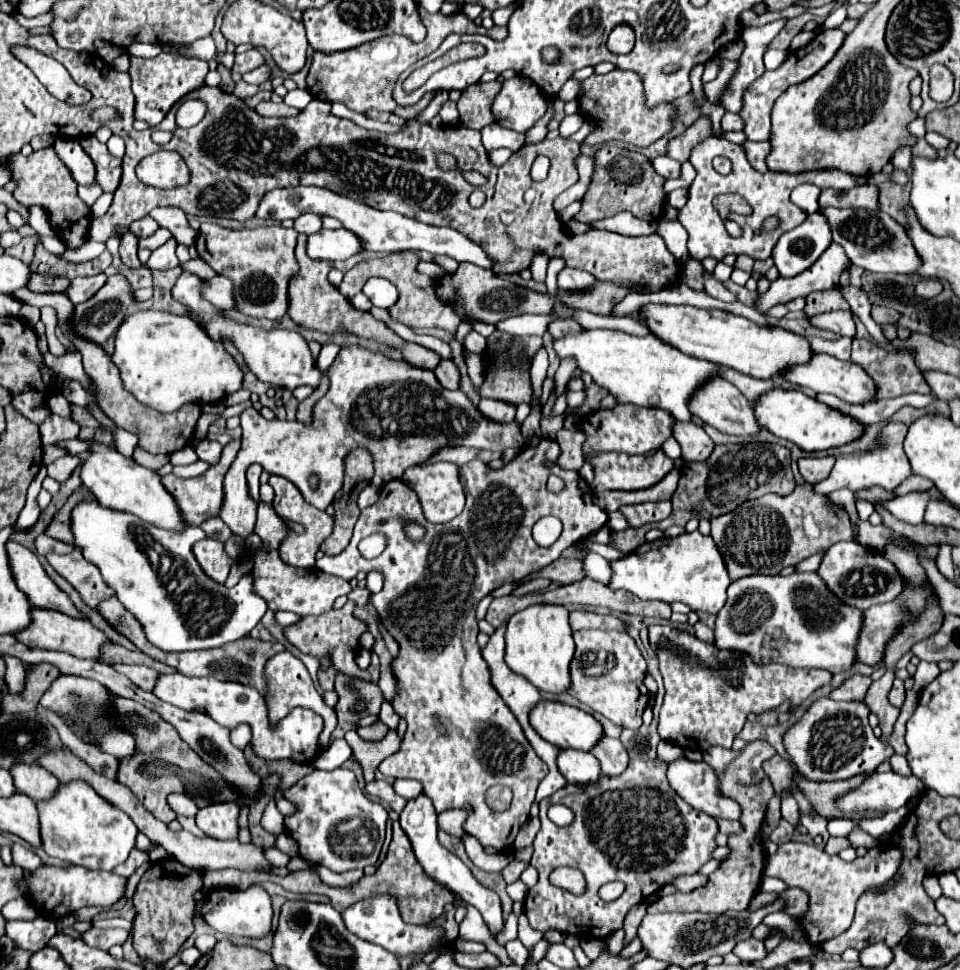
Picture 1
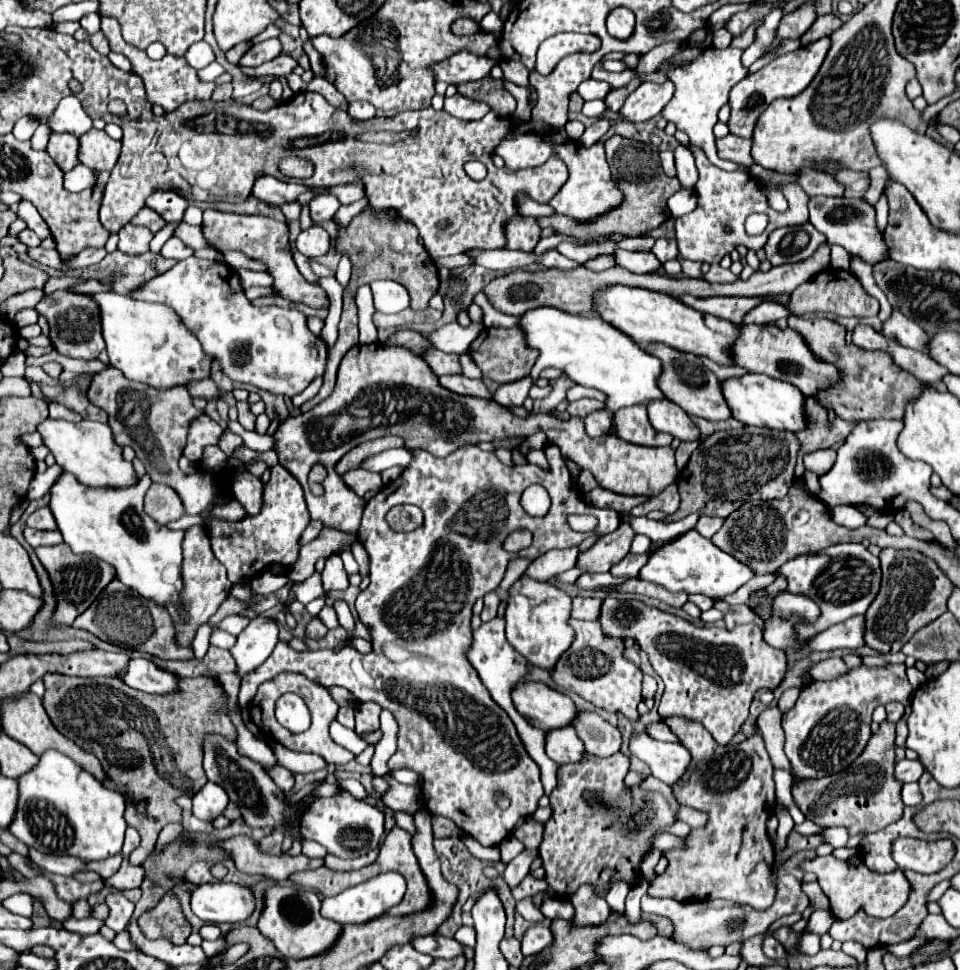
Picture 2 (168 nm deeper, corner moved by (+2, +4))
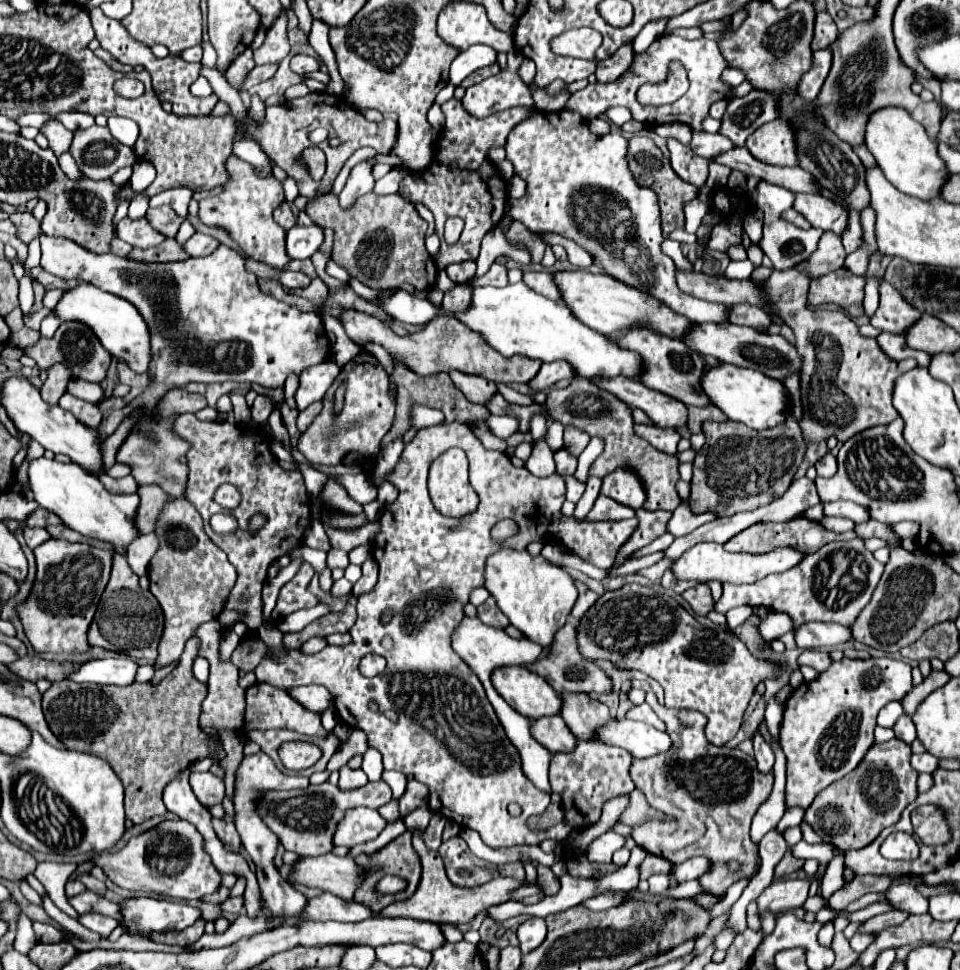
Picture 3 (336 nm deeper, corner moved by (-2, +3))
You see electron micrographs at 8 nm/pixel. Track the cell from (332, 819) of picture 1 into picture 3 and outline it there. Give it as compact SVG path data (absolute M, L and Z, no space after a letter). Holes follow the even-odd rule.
M350 808L346 810L344 818L338 822L334 832L334 844L354 848L362 842L370 842L378 838L384 830L386 820L380 816L378 810L372 808Z

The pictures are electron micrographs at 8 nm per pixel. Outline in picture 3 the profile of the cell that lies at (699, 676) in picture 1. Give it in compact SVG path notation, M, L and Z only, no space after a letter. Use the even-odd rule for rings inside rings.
M638 584L606 592L596 600L596 604L578 624L578 646L582 648L584 656L590 656L594 660L612 660L618 668L636 668L658 680L664 688L668 708L692 708L702 712L708 718L706 738L714 746L724 746L736 736L742 724L742 714L748 708L756 686L768 678L780 678L784 668L788 666L772 660L754 658L736 634L702 626L670 594L654 592L652 588L644 588Z

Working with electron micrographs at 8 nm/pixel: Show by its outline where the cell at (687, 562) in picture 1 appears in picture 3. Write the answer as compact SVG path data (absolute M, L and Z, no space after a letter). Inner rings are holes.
M700 542L686 550L678 560L672 562L670 570L678 580L696 580L696 582L712 582L718 580L720 584L752 584L754 580L760 580L772 572L784 572L798 564L802 560L802 552L794 552L794 548L776 548L774 552L768 552L766 556L754 556L754 554L732 554L722 548L722 544L708 544Z

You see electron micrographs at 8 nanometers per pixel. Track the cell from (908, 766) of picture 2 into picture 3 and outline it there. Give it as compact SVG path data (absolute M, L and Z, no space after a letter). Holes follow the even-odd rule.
M922 752L922 754L912 754L912 768L916 772L934 772L938 768L938 758L936 756L930 756L928 752Z

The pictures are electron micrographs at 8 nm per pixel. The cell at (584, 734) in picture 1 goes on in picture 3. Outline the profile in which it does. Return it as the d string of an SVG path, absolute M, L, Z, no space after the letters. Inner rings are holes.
M524 666L500 668L492 676L492 684L516 712L530 720L556 716L562 712L560 694L546 680Z

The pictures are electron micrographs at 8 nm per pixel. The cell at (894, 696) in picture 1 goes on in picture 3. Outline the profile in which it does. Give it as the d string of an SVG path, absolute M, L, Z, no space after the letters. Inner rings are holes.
M902 714L900 718L898 718L898 722L894 724L894 728L892 728L894 732L896 732L896 738L900 738L900 740L904 740L904 742L912 742L912 740L916 740L916 728L914 728L914 722L912 722L912 718L908 718L906 714Z

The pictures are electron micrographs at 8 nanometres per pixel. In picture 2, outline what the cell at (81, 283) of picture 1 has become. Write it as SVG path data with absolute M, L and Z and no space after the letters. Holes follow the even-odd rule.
M52 277L52 279L46 281L46 285L44 285L42 291L44 291L44 295L50 295L56 289L68 289L74 283L82 283L82 279L74 279L74 277Z

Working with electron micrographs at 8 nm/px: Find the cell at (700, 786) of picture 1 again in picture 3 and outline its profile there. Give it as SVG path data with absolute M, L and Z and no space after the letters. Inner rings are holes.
M610 720L610 724L598 734L598 740L602 740L604 744L620 746L634 758L642 760L658 756L660 752L668 752L672 748L672 740L666 732L632 720Z

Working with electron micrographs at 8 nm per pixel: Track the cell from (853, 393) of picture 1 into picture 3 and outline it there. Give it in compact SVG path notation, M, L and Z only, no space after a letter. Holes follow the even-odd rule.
M698 324L690 336L684 340L690 348L694 348L700 354L710 354L718 358L724 364L734 364L742 368L758 370L770 378L784 380L790 374L800 374L802 370L802 356L784 336L780 334L768 334L758 332L756 328L748 326L736 326L736 324Z

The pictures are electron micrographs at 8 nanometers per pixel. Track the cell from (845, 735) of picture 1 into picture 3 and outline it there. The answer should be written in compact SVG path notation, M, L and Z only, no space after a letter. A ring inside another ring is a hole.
M868 658L834 662L826 672L822 672L814 682L802 684L788 698L784 706L784 720L780 726L780 742L788 760L788 782L786 782L786 806L788 808L808 808L814 796L836 782L840 776L852 772L864 758L868 748L874 744L876 716L884 704L890 700L902 700L912 690L912 668L902 660L892 658Z

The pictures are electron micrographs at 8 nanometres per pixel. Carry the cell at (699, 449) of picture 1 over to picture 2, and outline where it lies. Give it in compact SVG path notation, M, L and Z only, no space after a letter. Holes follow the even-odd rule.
M656 399L654 403L648 403L648 419L650 425L656 431L670 433L672 437L678 437L680 441L694 441L700 439L698 427L692 423L692 419L670 399Z

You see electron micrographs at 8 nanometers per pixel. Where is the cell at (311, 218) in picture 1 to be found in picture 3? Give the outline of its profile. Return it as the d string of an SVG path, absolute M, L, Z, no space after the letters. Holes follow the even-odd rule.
M366 162L356 164L348 176L344 190L338 194L340 208L350 208L360 196L364 196L366 192L372 192L372 186L374 186L372 166Z

